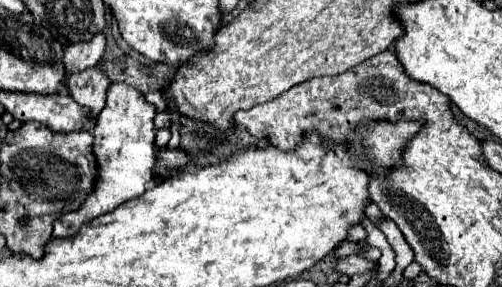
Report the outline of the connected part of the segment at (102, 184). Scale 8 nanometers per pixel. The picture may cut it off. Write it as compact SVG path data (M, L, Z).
M112 83L108 89L106 107L98 115L98 127L94 127L94 157L98 163L98 183L94 191L86 197L86 203L78 211L62 215L54 223L54 237L74 239L80 225L88 223L104 213L110 213L118 205L142 195L152 185L152 167L154 167L154 119L156 109L144 101L140 89L134 89L124 83Z

